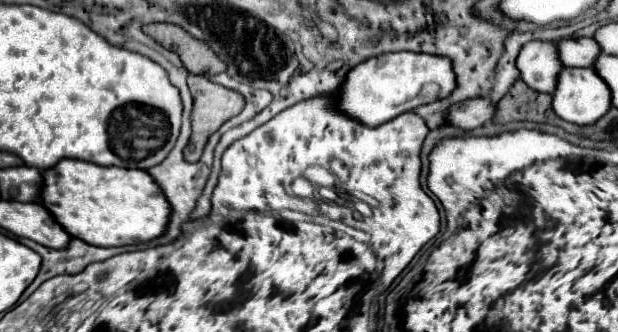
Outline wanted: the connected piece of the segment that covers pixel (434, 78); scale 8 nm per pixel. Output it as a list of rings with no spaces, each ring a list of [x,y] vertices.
[[[394,52],[394,54],[374,56],[352,68],[346,78],[346,84],[342,84],[338,92],[338,100],[342,112],[348,112],[348,116],[364,122],[366,126],[380,126],[382,122],[388,122],[398,114],[418,108],[422,102],[430,102],[432,98],[428,96],[420,98],[420,90],[424,86],[438,88],[436,98],[448,98],[456,88],[456,74],[452,60],[434,54]]]

